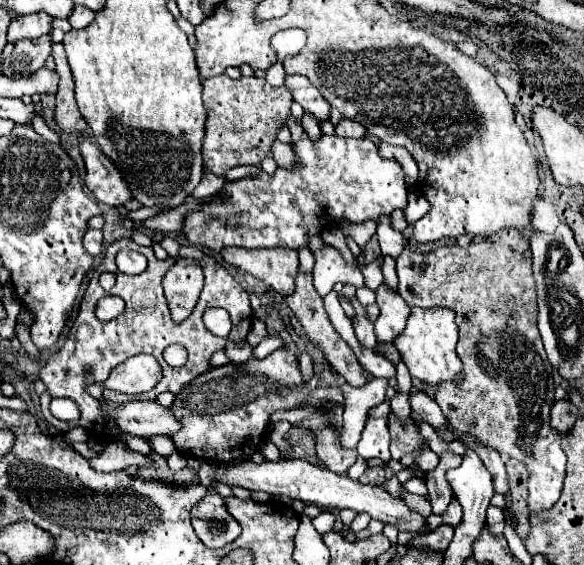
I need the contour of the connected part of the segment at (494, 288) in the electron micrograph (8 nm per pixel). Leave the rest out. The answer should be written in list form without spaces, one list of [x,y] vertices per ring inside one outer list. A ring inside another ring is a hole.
[[[505,229],[499,235],[471,243],[469,247],[447,245],[431,253],[417,253],[409,247],[403,249],[397,259],[399,295],[407,305],[433,309],[455,309],[459,325],[457,353],[463,361],[463,381],[443,383],[437,387],[435,401],[451,421],[455,433],[471,433],[481,443],[491,445],[495,451],[523,461],[529,469],[529,513],[541,513],[551,509],[563,489],[565,479],[565,453],[561,449],[561,437],[549,425],[549,411],[553,405],[553,369],[543,353],[543,343],[537,331],[537,297],[535,279],[531,271],[531,249],[521,231]]]

